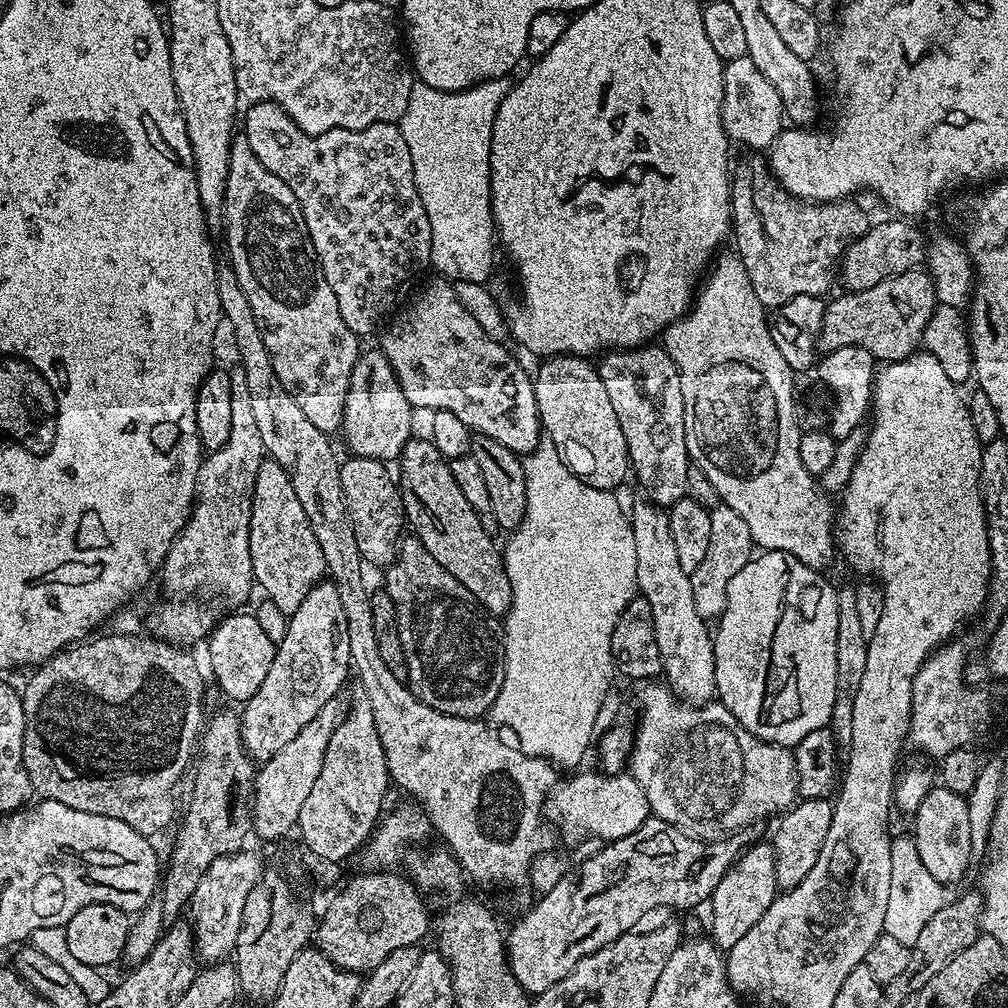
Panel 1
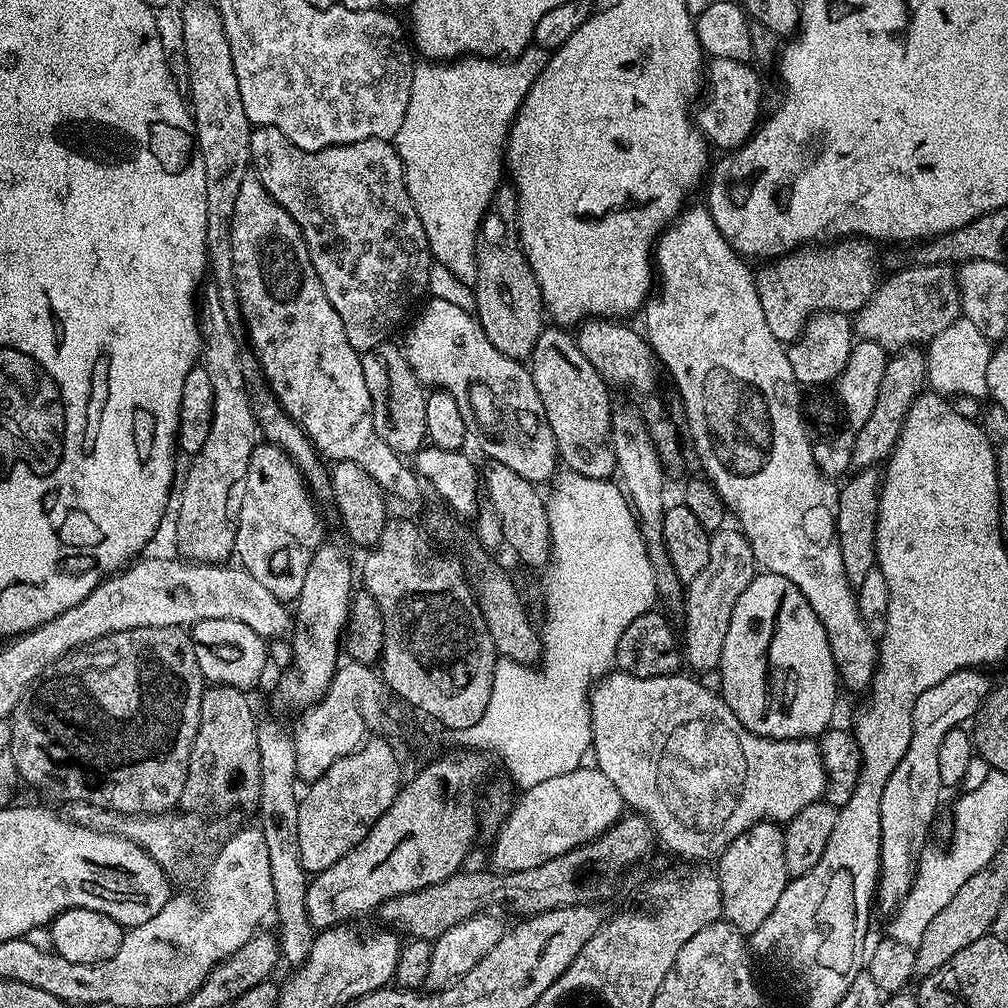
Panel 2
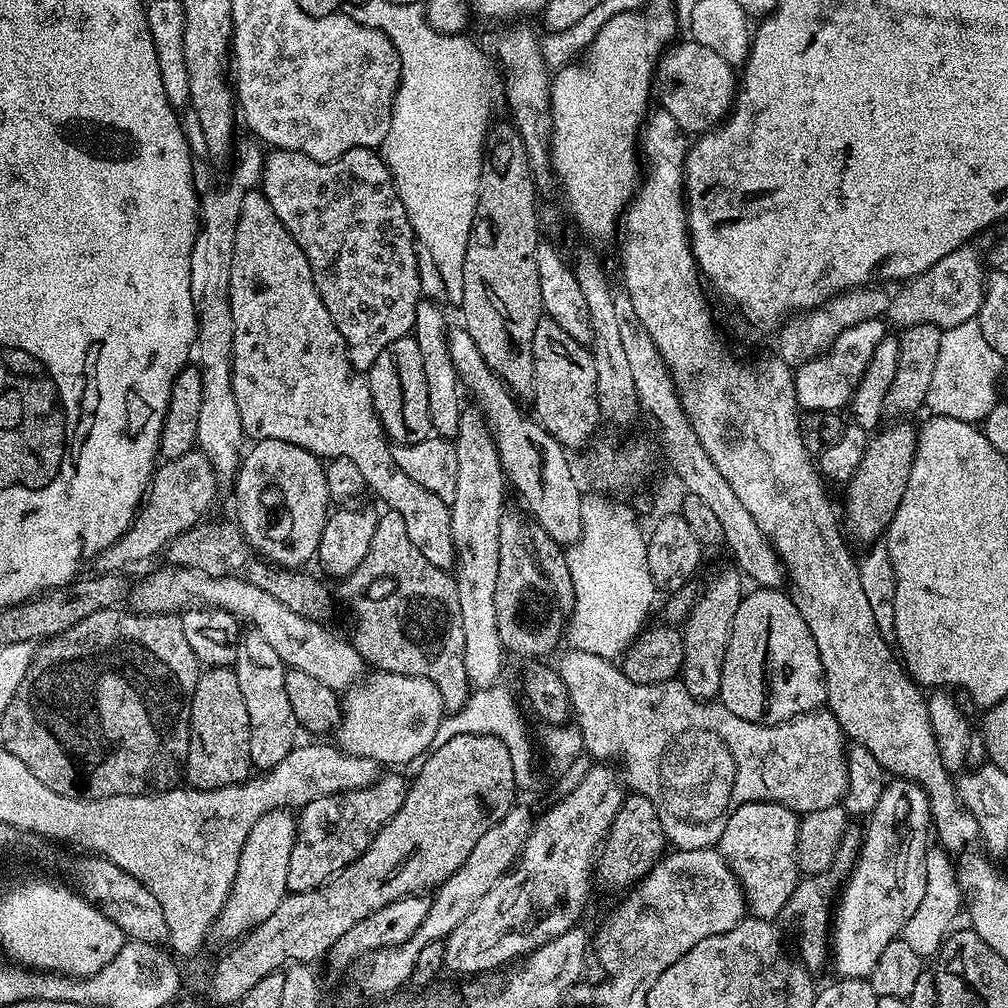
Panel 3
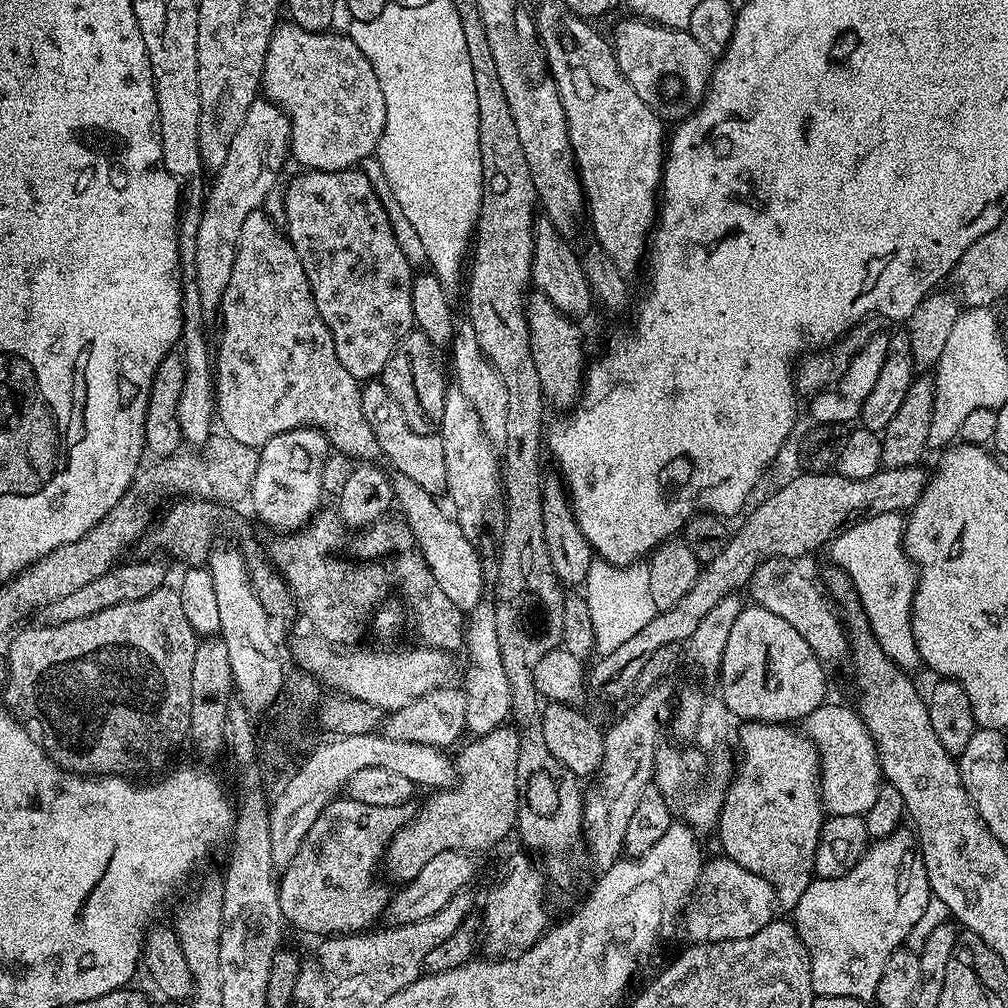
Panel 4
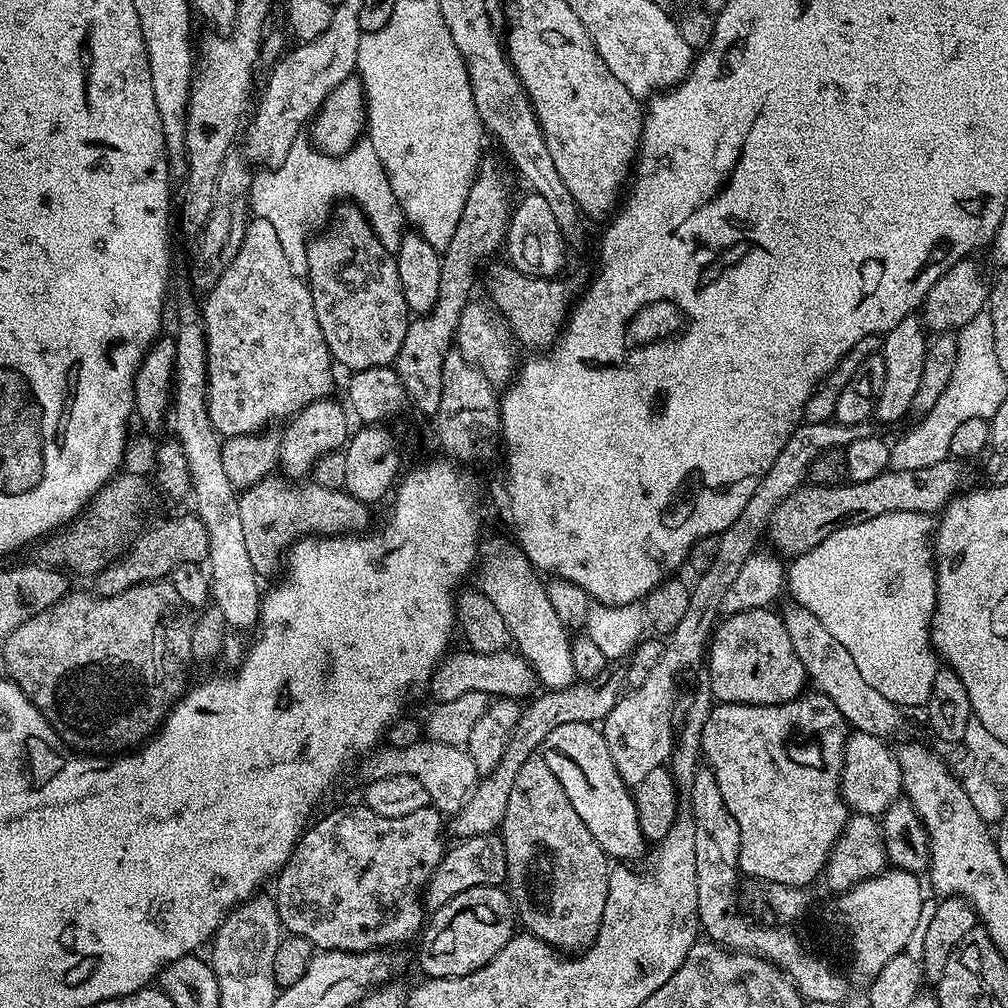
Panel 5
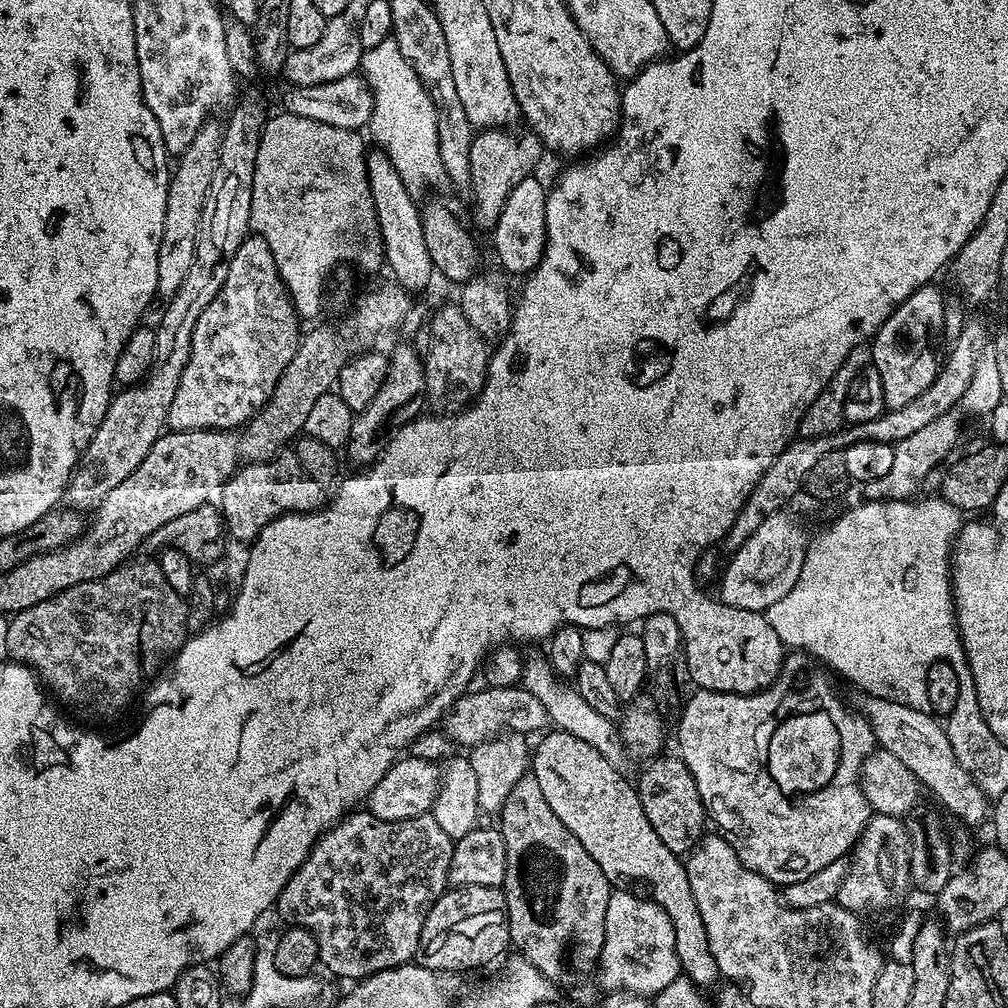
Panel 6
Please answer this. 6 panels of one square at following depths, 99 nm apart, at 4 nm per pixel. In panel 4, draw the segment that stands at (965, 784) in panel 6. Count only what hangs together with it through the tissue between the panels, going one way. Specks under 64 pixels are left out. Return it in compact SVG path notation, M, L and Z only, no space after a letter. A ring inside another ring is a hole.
M770 556L767 560L761 560L752 571L751 592L759 607L770 610L770 614L778 614L778 618L790 622L790 626L802 634L806 646L810 646L821 664L831 666L849 655L850 642L846 637L846 628L844 632L823 590L816 585L816 564L812 558L791 560L785 556Z

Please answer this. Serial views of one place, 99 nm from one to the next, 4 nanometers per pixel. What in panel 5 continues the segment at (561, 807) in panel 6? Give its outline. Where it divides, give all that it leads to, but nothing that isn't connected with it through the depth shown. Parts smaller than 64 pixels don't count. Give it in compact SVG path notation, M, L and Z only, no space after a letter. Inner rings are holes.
M562 722L562 726L554 726L554 730L546 734L542 755L554 778L558 778L558 782L562 784L562 790L566 790L566 798L570 798L570 806L574 806L574 814L578 814L578 818L586 822L586 830L594 834L594 842L602 846L604 855L616 862L636 862L632 860L638 859L646 847L644 835L638 826L636 798L633 789L618 774L614 758L610 758L610 746L606 746L603 731L596 724Z

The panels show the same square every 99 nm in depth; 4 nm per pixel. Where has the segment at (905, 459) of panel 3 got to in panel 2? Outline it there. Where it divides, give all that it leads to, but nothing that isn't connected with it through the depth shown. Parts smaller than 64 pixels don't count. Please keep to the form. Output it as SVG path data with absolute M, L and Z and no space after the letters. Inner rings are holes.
M874 468L859 470L851 476L840 488L836 537L839 540L847 581L858 590L876 565L876 524L879 520L879 488L882 478Z

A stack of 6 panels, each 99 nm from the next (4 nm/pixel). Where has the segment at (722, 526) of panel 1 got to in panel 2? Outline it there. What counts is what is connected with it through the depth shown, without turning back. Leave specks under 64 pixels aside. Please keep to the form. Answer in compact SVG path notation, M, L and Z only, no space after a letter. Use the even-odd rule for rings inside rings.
M725 526L709 535L710 555L706 566L687 583L686 612L682 648L685 661L702 672L719 667L721 650L730 626L734 606L747 593L747 588L756 578L756 563L753 548L743 532L734 526Z

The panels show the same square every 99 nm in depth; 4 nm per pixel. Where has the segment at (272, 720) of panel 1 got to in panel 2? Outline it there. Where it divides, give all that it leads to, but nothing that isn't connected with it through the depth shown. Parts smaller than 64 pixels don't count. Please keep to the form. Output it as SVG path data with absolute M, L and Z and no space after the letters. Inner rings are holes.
M321 543L314 558L310 558L310 570L306 570L306 582L302 582L300 599L294 608L296 640L291 641L289 672L280 680L282 703L307 710L327 692L341 659L340 652L342 656L342 637L348 626L348 606L353 592L352 560L347 550L340 544Z

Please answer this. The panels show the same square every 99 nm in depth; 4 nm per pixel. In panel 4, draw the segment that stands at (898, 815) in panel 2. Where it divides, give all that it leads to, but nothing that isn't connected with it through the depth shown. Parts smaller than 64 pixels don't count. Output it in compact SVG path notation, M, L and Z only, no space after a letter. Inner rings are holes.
M908 828L873 841L863 858L846 875L838 879L815 877L792 909L792 923L800 941L810 954L811 988L813 995L824 997L854 997L865 1002L876 997L879 979L890 954L908 939L915 922L932 899L925 864L916 851L915 833Z

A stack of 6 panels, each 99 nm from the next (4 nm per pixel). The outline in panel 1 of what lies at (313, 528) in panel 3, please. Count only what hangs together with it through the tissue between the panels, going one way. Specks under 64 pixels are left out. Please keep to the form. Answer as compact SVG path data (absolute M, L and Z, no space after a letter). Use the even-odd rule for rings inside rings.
M265 459L264 464L258 470L256 481L254 482L254 494L252 495L252 513L250 514L250 562L252 563L253 581L264 591L263 595L278 606L278 610L282 610L282 614L286 614L290 618L294 614L294 610L298 610L298 606L302 606L302 602L306 602L306 594L310 594L310 590L316 584L321 583L325 579L326 569L324 559L322 558L322 546L318 546L318 538L314 538L314 530L310 530L310 522L306 518L306 510L302 510L302 502L298 502L298 494L294 494L294 482L289 478L288 471L281 466L276 460Z

